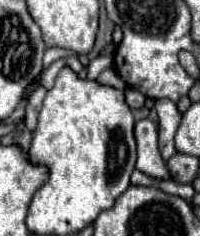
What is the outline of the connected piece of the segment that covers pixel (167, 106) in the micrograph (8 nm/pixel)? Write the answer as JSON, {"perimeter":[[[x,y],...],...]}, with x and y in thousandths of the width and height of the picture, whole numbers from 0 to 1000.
{"perimeter":[[[780,424],[770,441],[780,475],[790,475],[790,585],[800,585],[800,644],[820,661],[820,678],[840,678],[880,627],[870,627],[870,568],[900,534],[900,466],[860,424]]]}

